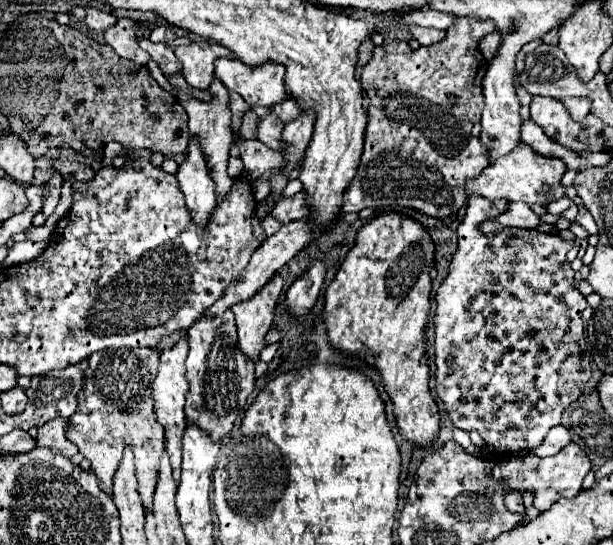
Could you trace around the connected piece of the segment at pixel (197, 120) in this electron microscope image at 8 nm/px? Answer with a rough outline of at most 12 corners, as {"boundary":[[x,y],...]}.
{"boundary":[[214,78],[214,100],[190,100],[176,90],[214,170],[216,196],[232,186],[226,172],[230,128],[228,90]]}

